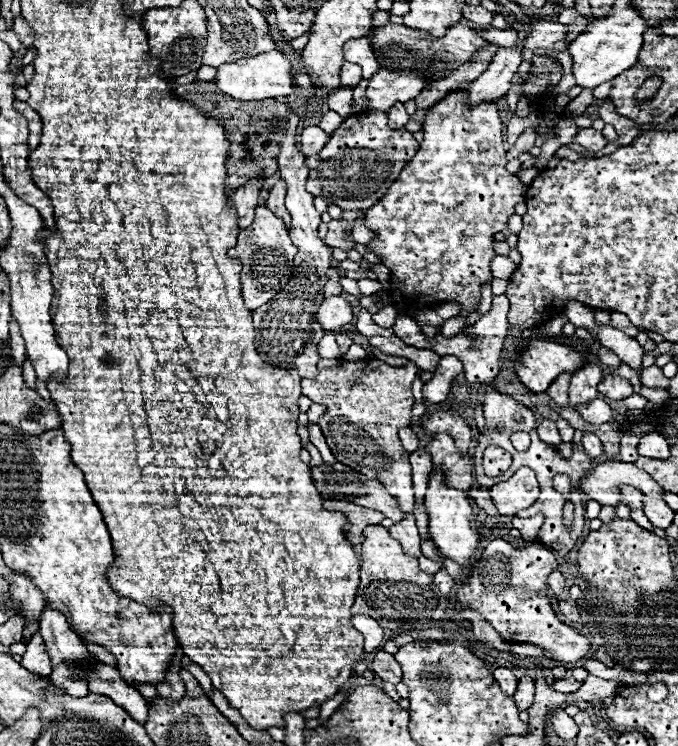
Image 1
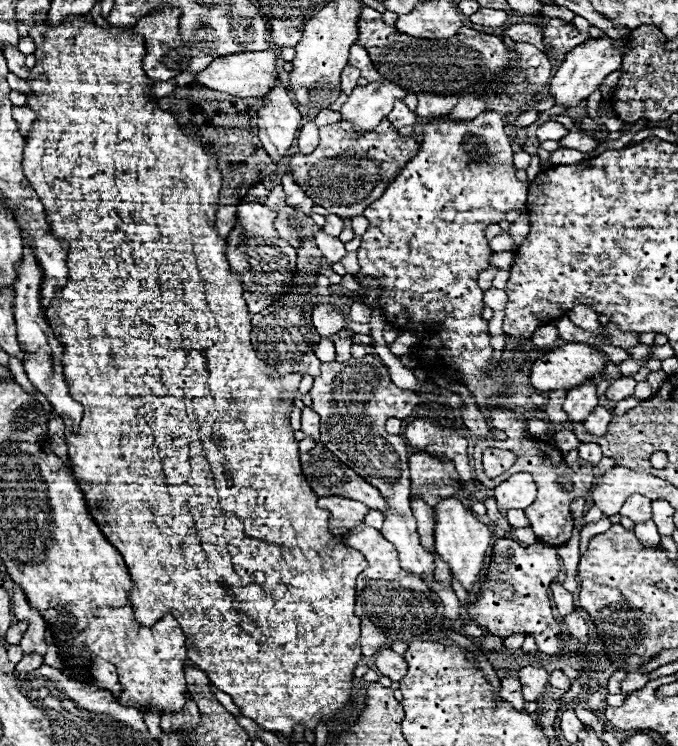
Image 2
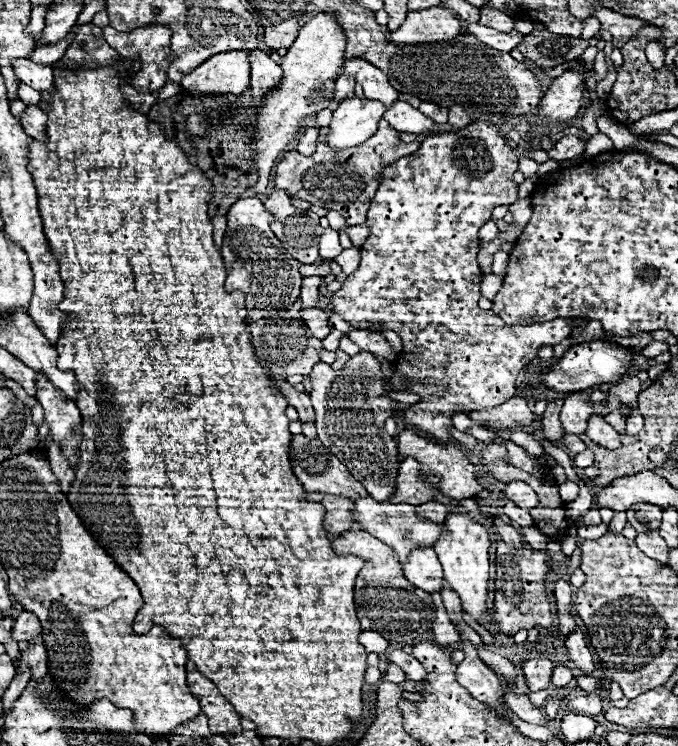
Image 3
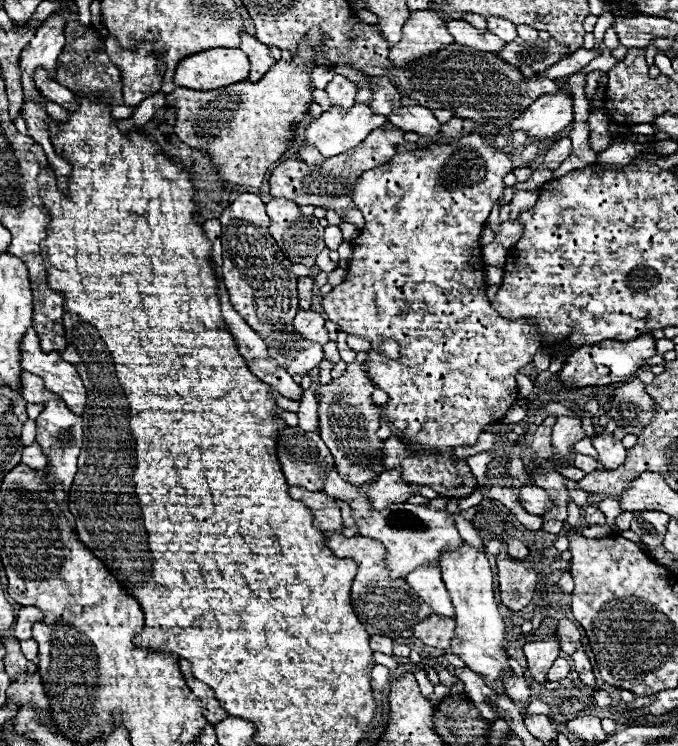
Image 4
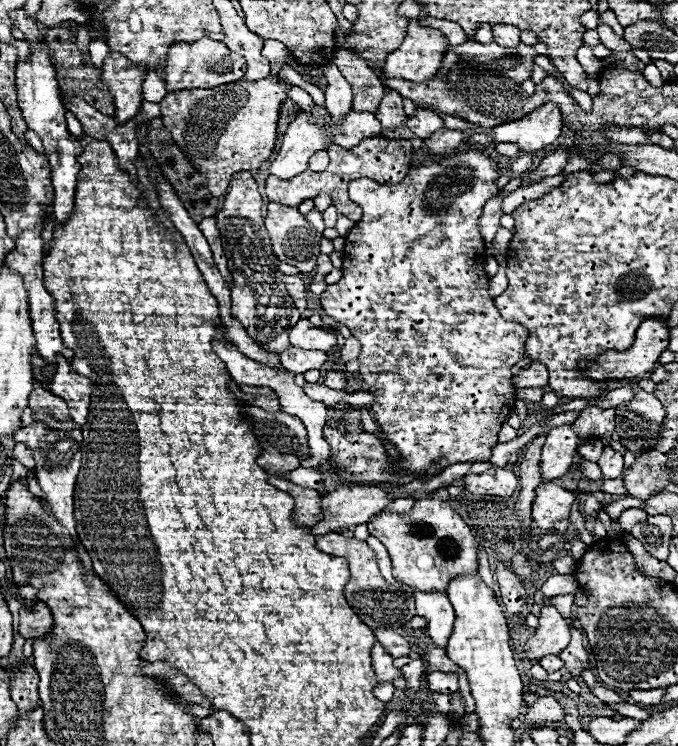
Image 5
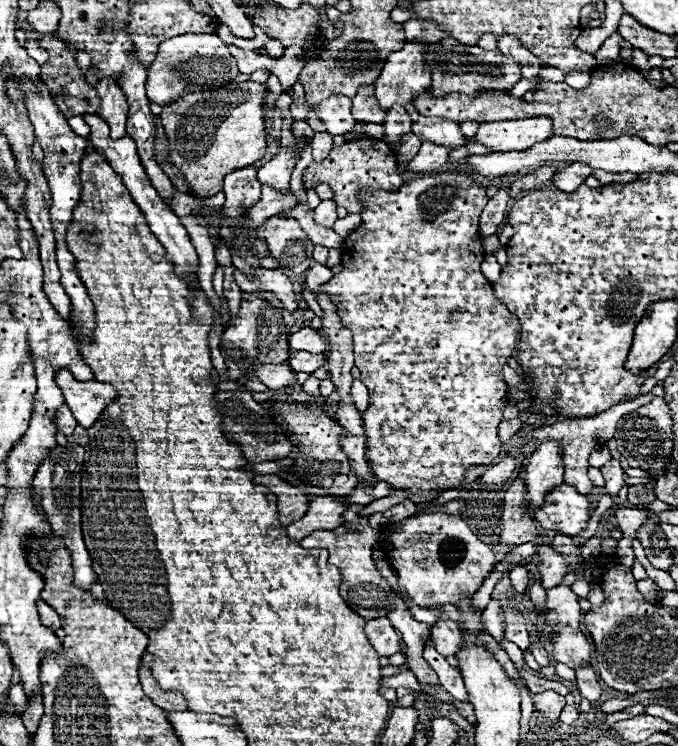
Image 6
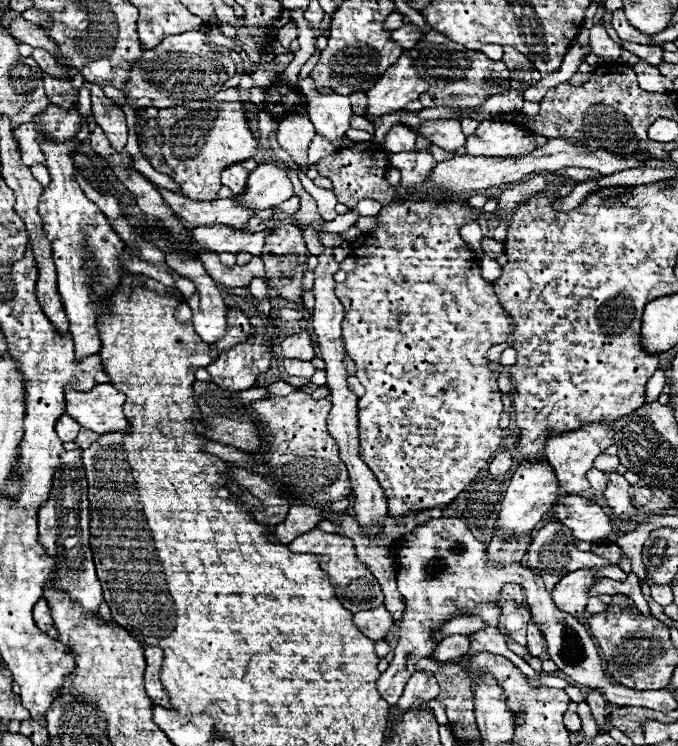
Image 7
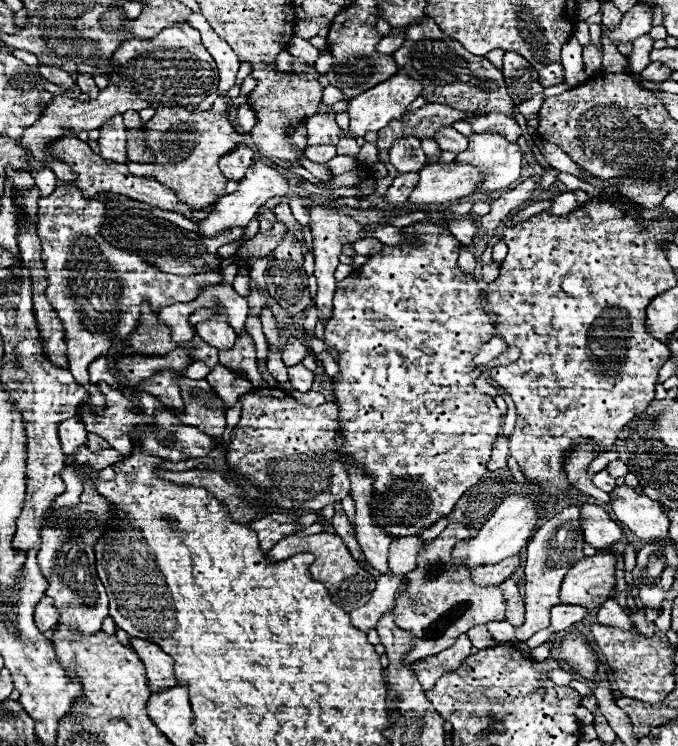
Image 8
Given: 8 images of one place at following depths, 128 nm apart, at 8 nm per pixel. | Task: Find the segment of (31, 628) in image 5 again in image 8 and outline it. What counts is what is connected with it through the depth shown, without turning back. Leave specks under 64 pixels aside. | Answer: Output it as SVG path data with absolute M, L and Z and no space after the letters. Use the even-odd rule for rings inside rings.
M44 596L38 604L36 604L36 616L34 616L34 622L38 626L40 632L46 632L50 628L54 628L54 624L58 622L58 612L52 604L52 600L48 596Z

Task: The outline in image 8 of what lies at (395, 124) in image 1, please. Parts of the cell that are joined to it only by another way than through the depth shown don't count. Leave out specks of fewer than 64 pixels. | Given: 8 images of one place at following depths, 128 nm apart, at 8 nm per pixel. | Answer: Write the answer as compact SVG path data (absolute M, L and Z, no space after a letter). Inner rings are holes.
M452 126L442 128L436 136L436 142L440 146L440 150L448 150L448 152L464 152L468 148L468 136L456 132Z

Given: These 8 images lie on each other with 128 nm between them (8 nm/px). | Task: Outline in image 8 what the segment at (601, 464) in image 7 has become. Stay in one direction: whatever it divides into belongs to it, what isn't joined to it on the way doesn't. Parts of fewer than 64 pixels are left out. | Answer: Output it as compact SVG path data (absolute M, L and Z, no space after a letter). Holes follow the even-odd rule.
M622 460L610 462L610 464L606 466L606 470L608 470L608 474L610 474L612 478L624 478L624 476L628 474L628 466L626 466Z

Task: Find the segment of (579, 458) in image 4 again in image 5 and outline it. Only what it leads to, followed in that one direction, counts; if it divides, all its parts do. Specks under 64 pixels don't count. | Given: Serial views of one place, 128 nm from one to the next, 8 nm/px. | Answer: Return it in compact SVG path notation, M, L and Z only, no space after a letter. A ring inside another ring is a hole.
M582 460L582 464L580 464L580 470L582 470L582 474L584 474L586 478L590 478L590 480L594 480L594 482L598 482L598 480L602 478L600 466L598 466L596 462L588 462L588 460Z

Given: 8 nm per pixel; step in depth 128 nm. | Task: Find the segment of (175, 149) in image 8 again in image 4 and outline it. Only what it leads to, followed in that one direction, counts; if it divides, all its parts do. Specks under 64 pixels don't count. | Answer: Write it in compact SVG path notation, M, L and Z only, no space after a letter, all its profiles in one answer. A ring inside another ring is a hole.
M312 28L304 44L300 44L298 56L294 56L290 64L276 62L258 82L244 80L242 84L230 84L228 88L218 90L174 88L174 92L166 94L166 104L176 110L176 136L184 144L208 152L224 186L238 184L258 188L268 168L288 150L290 140L294 138L292 128L304 118L304 112L308 112L308 104L312 102L312 82L306 68L316 66L312 46L320 44L320 40L324 40L322 32Z

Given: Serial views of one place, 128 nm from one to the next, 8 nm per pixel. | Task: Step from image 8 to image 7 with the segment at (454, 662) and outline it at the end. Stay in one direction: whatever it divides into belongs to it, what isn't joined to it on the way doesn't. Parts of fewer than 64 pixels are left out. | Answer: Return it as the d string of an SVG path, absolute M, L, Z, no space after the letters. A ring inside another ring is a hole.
M454 634L440 642L440 646L434 650L432 660L434 662L452 662L452 660L458 660L460 656L464 656L468 652L468 648L470 648L468 636ZM416 670L408 682L406 682L406 688L404 688L404 694L400 696L398 700L398 708L400 710L408 710L412 708L416 702L420 700L432 700L436 698L438 694L438 684L434 680L434 674L432 672L424 672L424 670Z

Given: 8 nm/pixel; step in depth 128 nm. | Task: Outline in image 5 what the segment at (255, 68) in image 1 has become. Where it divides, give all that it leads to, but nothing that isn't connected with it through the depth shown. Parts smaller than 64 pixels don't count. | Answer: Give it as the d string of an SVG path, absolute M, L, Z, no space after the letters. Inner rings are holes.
M200 38L196 42L176 42L176 44L172 44L168 48L168 56L166 56L164 64L166 64L166 68L158 68L158 76L162 80L166 80L166 90L168 92L176 92L176 90L184 90L184 88L216 88L220 84L230 84L232 80L240 80L246 72L246 60L238 52L232 52L222 42L212 40L212 38Z

